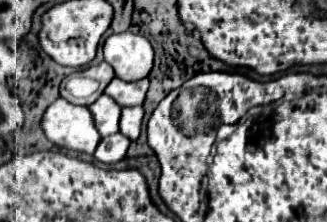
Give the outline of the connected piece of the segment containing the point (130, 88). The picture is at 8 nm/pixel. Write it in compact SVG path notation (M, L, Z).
M114 77L114 81L106 87L106 93L110 97L114 97L114 101L120 107L130 107L130 105L142 105L144 97L148 91L148 79L142 81L134 81L134 83L126 83L118 77Z

